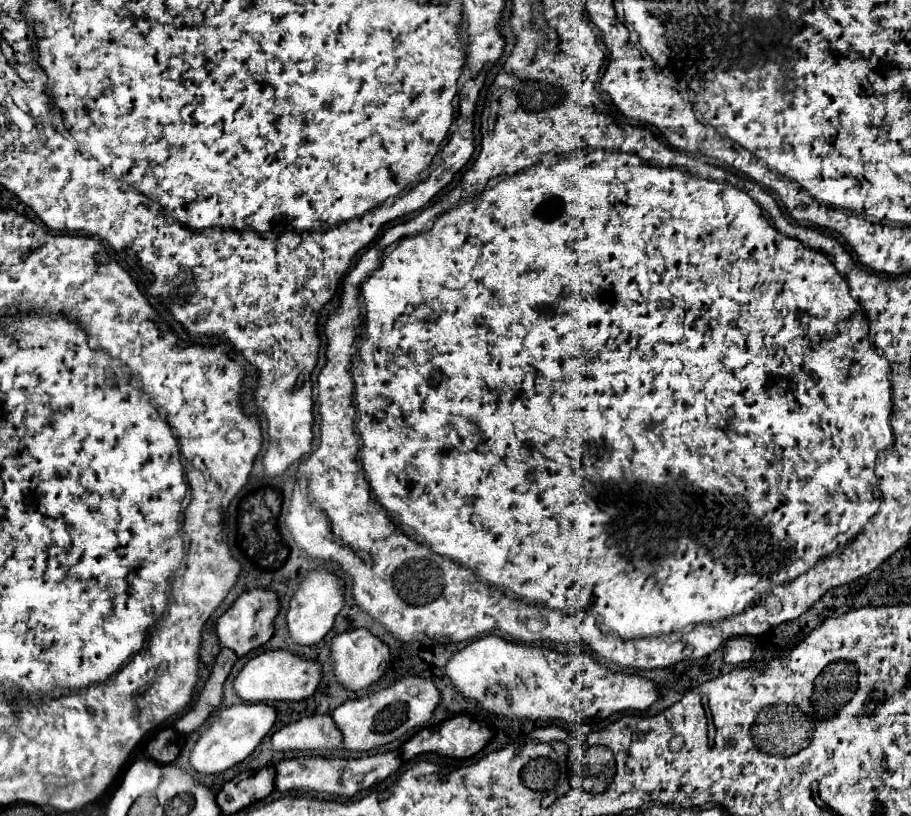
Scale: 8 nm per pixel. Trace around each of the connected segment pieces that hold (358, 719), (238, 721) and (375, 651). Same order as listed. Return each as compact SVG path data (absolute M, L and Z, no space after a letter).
M408 675L386 689L342 703L336 711L332 711L332 717L344 735L344 749L370 751L386 743L392 743L394 739L402 737L414 727L422 727L432 717L438 703L440 691L432 679Z
M240 703L224 709L214 723L202 733L198 743L192 749L190 763L198 773L222 773L232 765L244 761L272 729L276 721L276 707L268 703Z
M354 629L354 631L346 631L346 633L340 633L334 637L330 659L334 665L336 681L340 685L344 685L346 689L358 691L358 689L372 685L374 681L378 681L384 675L388 659L390 659L390 647L384 641L380 641L378 637L374 637L368 629Z

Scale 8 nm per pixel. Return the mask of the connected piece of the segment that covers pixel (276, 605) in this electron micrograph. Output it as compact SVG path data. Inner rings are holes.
M250 589L246 593L242 593L234 605L218 619L216 631L220 637L220 643L224 647L234 649L234 653L238 657L246 655L248 651L264 645L272 635L274 635L274 619L280 611L280 601L276 591L272 589Z

